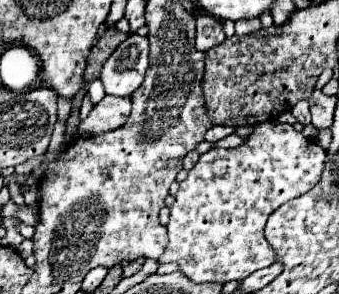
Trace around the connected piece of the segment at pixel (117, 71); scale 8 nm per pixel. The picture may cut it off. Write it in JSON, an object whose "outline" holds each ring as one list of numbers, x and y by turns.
{"outline":[[130,34,106,60,102,68,102,84,106,94,132,96,144,82,148,70,148,38]]}

